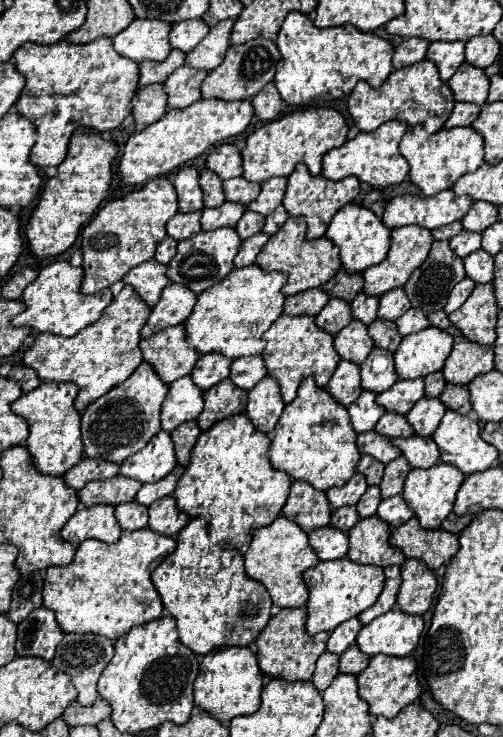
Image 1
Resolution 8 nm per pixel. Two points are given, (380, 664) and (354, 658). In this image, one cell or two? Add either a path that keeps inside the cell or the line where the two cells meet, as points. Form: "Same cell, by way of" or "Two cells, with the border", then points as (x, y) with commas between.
Two cells, with the border (356, 676), (358, 675), (358, 673), (364, 671), (364, 669), (368, 666), (368, 663), (370, 662), (370, 657)

